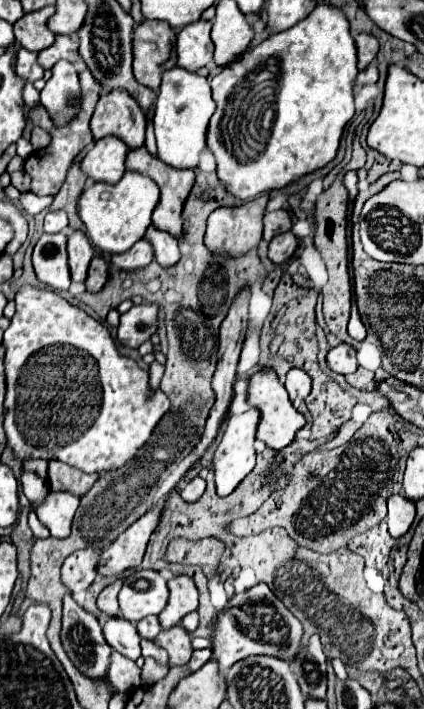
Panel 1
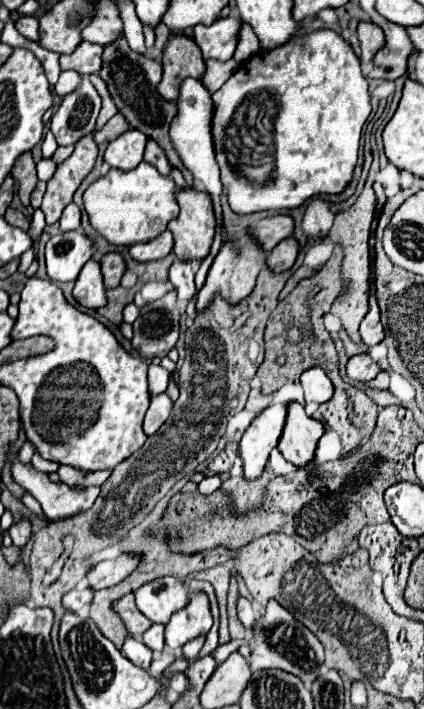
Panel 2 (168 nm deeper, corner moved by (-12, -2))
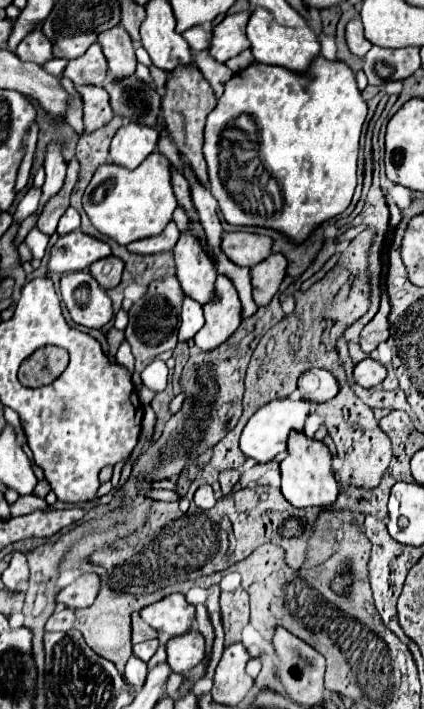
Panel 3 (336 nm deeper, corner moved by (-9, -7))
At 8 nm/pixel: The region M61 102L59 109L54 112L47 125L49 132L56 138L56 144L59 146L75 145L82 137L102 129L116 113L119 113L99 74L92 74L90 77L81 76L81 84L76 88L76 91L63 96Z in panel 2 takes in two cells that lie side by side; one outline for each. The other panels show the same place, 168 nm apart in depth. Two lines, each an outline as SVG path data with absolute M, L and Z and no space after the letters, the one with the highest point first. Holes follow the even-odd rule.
M92 74L92 76L90 76L90 79L92 79L93 86L98 92L98 96L100 97L101 100L101 108L96 122L97 131L99 129L102 129L102 127L104 127L104 125L106 125L106 123L108 123L108 121L112 117L114 117L116 113L119 112L114 102L112 102L112 98L109 95L107 86L105 86L105 83L102 80L102 78L99 77L99 74Z
M81 76L81 84L76 88L76 91L63 96L61 102L59 109L54 112L52 119L47 125L49 132L56 138L56 144L59 146L75 145L82 137L95 133L101 100L89 76Z

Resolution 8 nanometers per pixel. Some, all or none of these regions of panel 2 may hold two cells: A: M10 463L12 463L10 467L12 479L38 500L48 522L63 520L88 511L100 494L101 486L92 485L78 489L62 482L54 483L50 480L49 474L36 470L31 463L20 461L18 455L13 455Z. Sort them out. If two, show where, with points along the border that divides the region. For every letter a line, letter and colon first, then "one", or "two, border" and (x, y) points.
A: one

